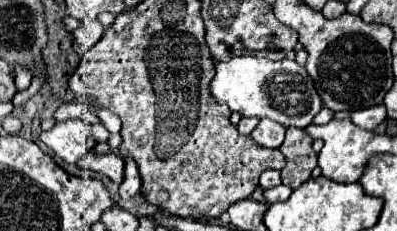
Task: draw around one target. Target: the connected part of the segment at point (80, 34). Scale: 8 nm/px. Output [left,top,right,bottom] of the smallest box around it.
[75,20,105,50]

